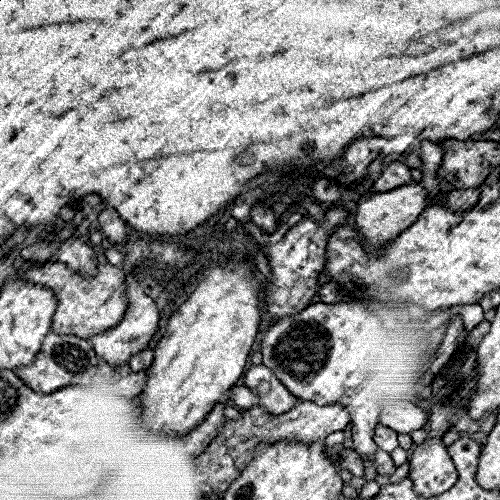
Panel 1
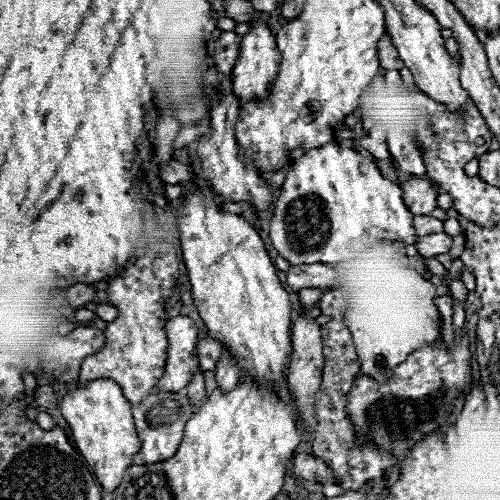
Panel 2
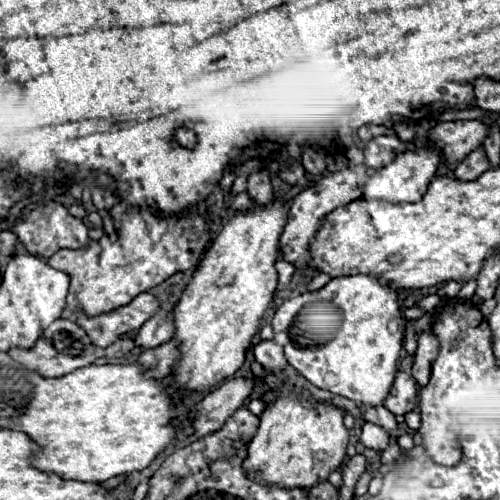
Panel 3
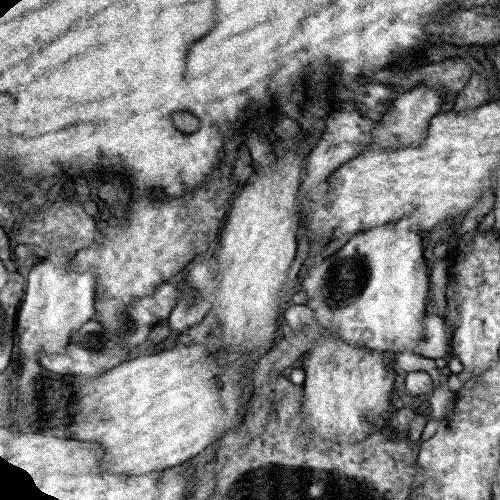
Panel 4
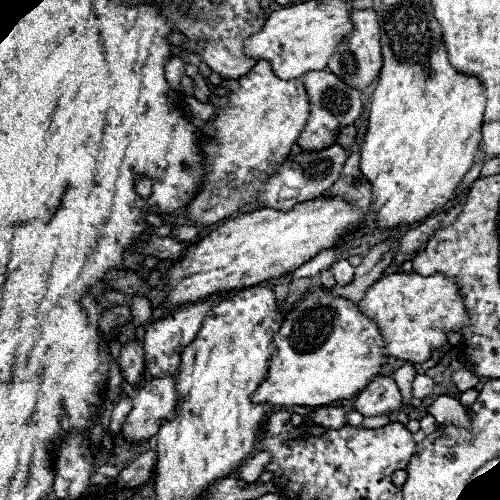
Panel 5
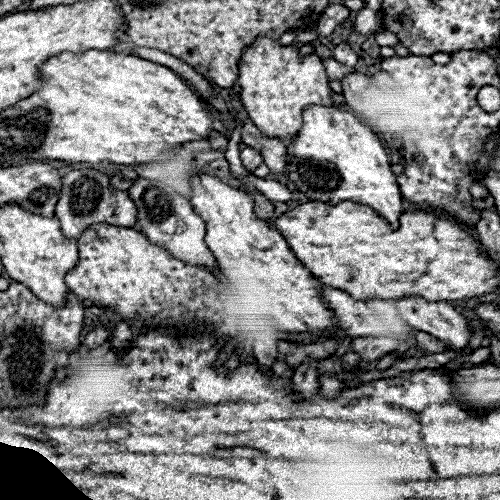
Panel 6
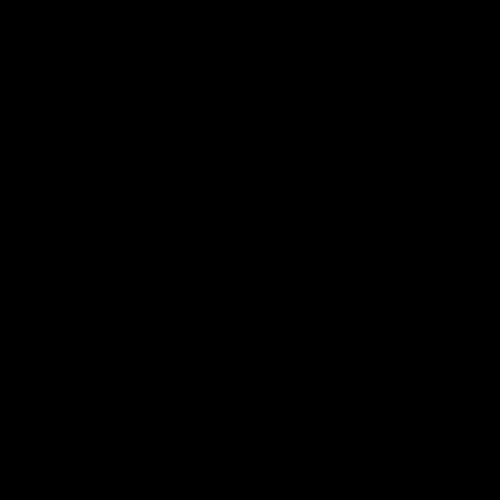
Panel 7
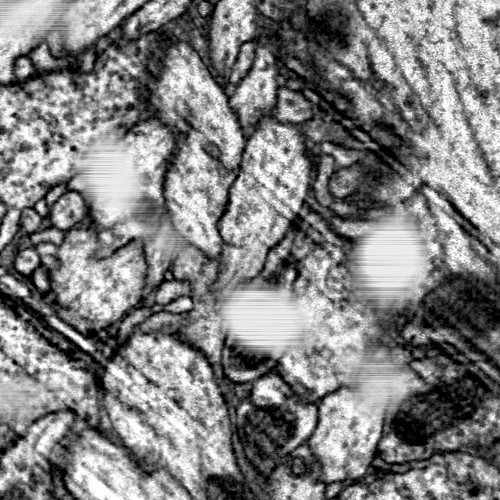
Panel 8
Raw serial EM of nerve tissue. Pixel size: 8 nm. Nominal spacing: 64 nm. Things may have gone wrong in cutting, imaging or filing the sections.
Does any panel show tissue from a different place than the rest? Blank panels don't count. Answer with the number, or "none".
none

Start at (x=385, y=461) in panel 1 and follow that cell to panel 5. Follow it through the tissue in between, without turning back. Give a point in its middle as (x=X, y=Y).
(x=424, y=385)

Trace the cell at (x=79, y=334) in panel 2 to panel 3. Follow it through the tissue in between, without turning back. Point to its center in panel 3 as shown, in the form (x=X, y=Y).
(x=47, y=230)

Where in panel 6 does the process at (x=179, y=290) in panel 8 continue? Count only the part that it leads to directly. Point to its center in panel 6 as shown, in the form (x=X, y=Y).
(x=252, y=158)

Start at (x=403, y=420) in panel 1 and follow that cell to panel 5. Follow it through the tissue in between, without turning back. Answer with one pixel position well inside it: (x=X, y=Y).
(x=383, y=397)

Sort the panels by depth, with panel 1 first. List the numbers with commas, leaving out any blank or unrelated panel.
1, 2, 3, 4, 5, 6, 8

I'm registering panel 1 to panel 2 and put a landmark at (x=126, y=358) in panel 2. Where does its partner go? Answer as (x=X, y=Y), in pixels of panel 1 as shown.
(x=88, y=292)

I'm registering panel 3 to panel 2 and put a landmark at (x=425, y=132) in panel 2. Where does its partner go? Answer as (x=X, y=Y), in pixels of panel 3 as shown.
(x=457, y=358)

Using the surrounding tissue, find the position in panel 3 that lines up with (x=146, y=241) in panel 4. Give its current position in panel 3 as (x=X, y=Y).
(x=130, y=249)

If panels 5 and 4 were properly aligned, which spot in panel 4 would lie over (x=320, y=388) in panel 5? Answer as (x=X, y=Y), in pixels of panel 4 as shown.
(x=409, y=278)

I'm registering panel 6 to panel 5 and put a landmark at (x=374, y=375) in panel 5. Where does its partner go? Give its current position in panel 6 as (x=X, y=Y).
(x=345, y=102)

